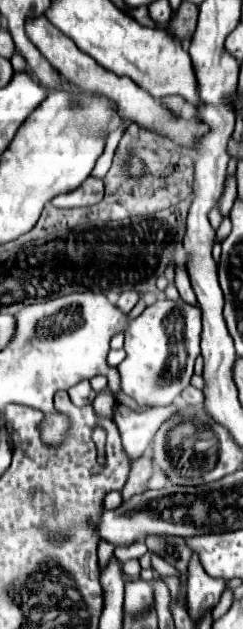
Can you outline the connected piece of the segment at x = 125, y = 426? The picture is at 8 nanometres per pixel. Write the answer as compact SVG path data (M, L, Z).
M125 405L115 407L113 419L119 427L123 447L131 461L137 459L141 453L145 453L145 447L149 445L151 437L157 433L157 427L161 427L167 419L171 419L173 413L177 413L175 405L143 409L143 411L133 411Z

